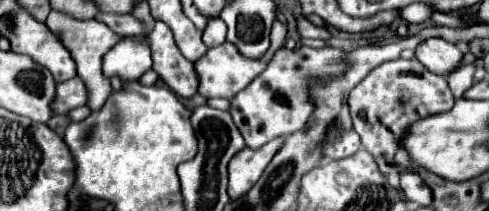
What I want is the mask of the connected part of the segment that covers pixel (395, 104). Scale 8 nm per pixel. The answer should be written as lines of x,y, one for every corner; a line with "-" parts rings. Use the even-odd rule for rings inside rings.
396,59
372,69
372,73
352,89
348,105
354,131
360,135
364,149
372,153
384,175
394,175
412,165
408,155
396,145
396,137
400,137
412,121
452,109
454,95
442,75
430,73
416,59

